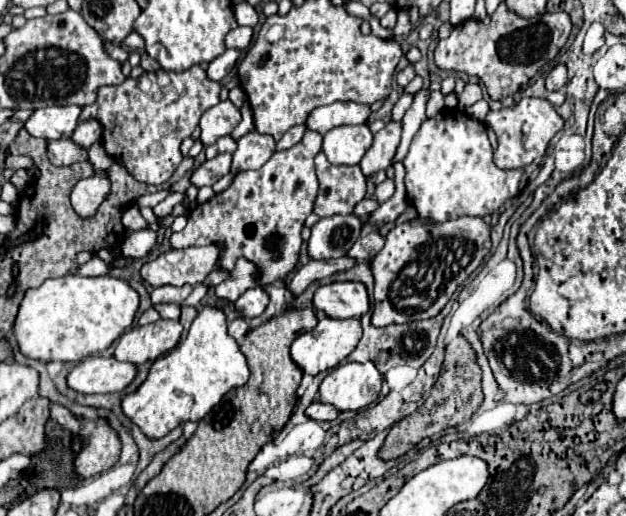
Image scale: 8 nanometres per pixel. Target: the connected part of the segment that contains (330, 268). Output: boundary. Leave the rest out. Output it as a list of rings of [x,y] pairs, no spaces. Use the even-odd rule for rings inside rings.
[[[347,255],[341,257],[341,259],[329,259],[329,261],[323,261],[323,263],[315,263],[315,261],[311,259],[307,265],[303,265],[303,267],[295,273],[293,281],[289,281],[287,287],[291,287],[293,295],[297,297],[297,295],[301,295],[313,281],[325,279],[325,277],[329,277],[329,275],[333,275],[333,273],[347,271],[347,269],[351,269],[355,263],[357,263],[357,261],[351,259],[351,257],[347,257]]]

